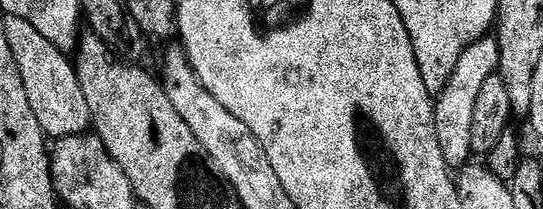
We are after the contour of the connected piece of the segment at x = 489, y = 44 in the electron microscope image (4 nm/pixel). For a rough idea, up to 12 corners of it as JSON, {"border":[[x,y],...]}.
{"border":[[493,35],[460,54],[435,99],[436,138],[451,170],[471,163],[472,113],[497,73]]}

